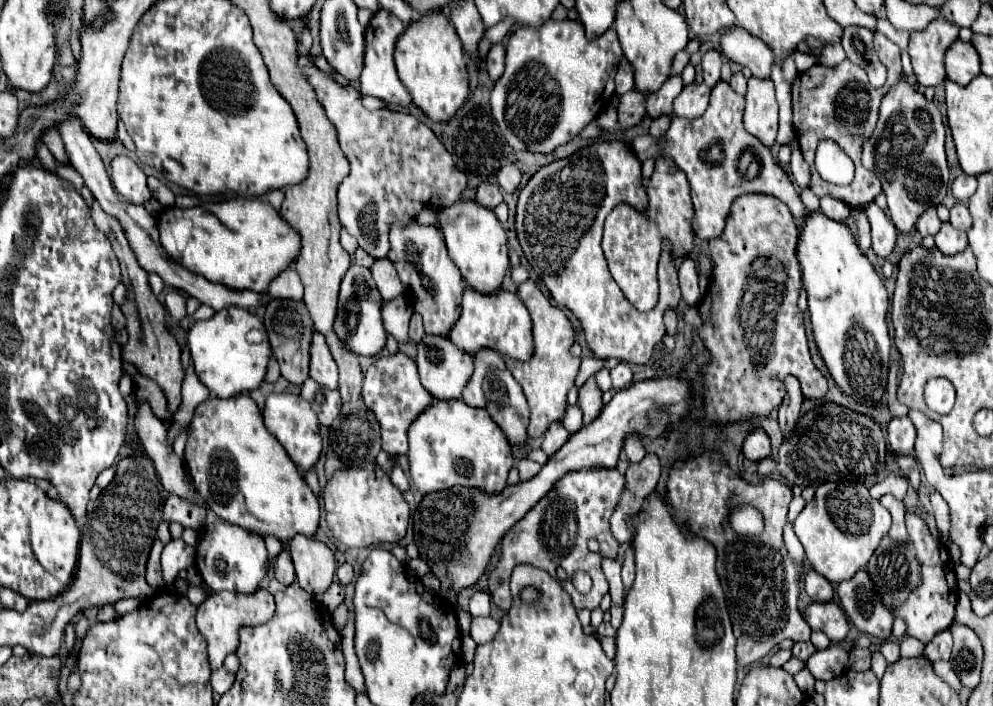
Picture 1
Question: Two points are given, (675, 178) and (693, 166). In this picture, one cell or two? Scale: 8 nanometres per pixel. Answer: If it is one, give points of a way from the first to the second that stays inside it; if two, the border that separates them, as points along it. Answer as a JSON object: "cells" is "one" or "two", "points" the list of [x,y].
{"cells":"two","points":[[655,159],[659,157],[671,158],[680,167],[680,170],[686,173],[695,212],[692,228],[697,237]]}

